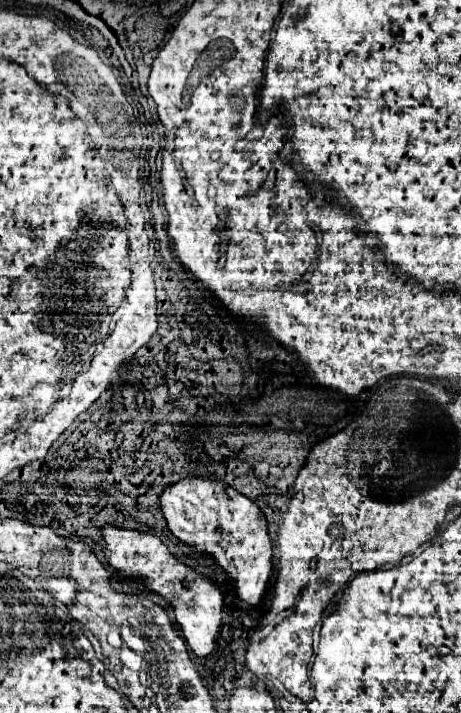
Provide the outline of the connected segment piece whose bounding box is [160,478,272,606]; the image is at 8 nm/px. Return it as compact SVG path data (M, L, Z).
M184 478L178 484L168 486L160 496L160 506L168 530L180 542L212 556L220 568L236 578L236 590L240 592L240 598L246 604L256 606L272 572L272 544L266 518L260 508L230 486L200 478Z

